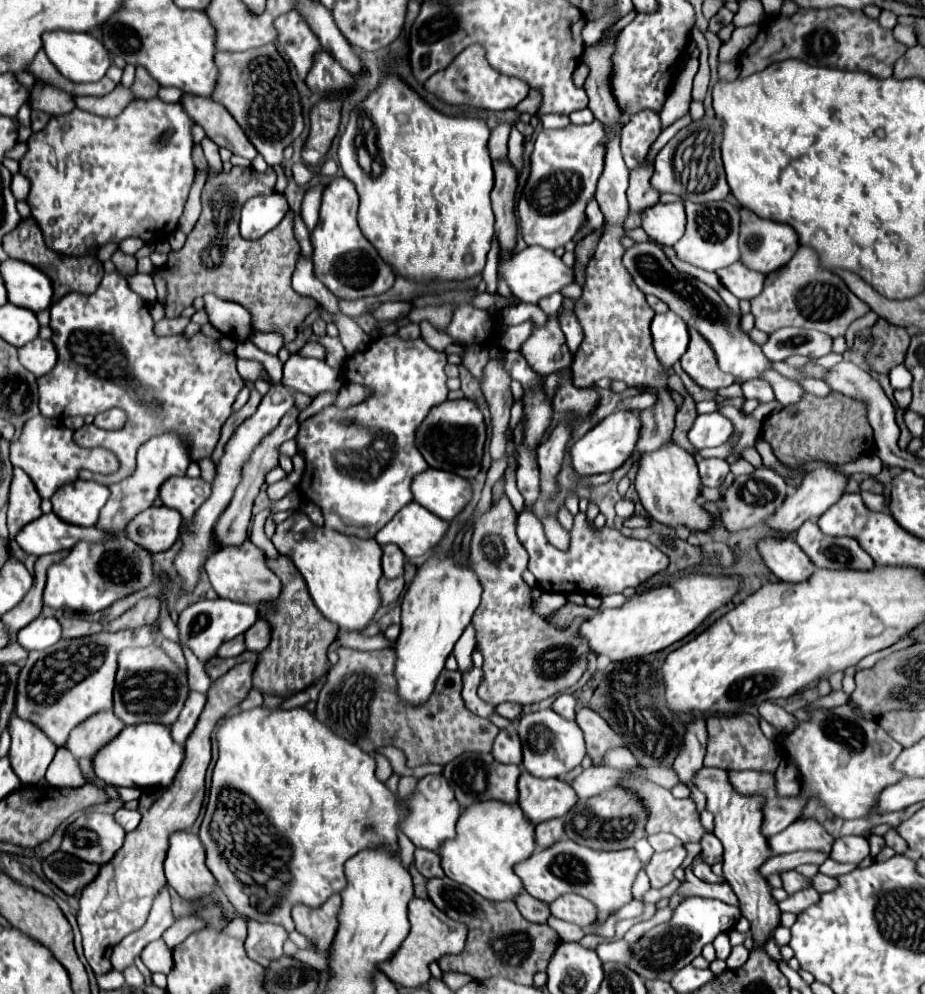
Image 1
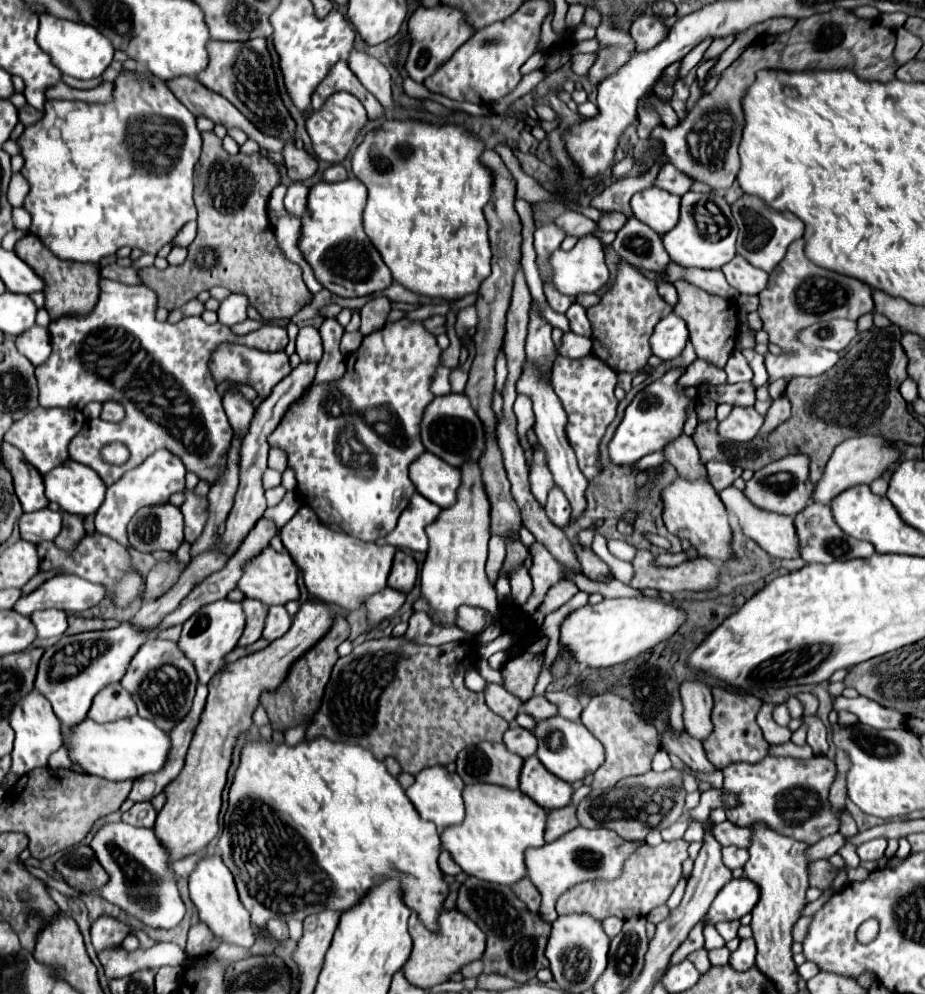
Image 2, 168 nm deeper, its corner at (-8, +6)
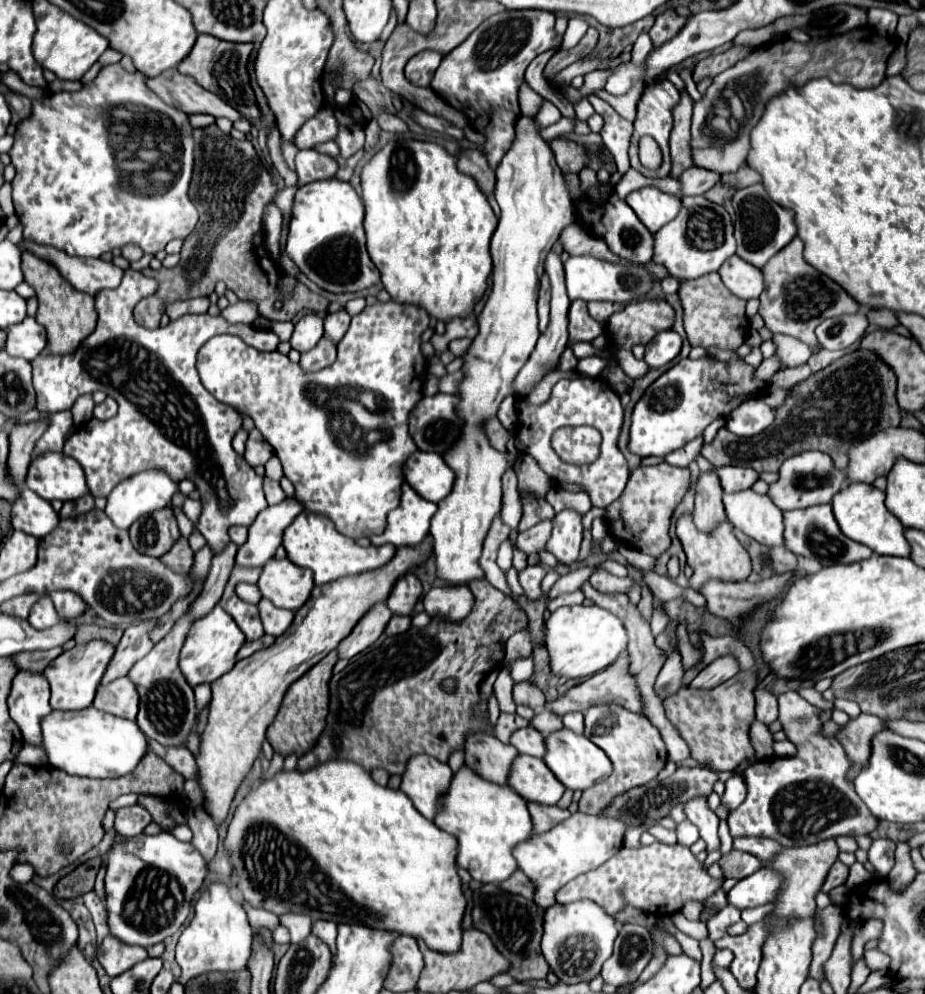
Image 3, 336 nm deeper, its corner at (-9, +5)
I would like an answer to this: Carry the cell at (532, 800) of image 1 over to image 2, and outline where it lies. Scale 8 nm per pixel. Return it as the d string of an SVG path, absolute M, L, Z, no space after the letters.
M536 756L524 760L524 768L520 772L520 790L544 810L568 806L572 796L572 786L548 772Z

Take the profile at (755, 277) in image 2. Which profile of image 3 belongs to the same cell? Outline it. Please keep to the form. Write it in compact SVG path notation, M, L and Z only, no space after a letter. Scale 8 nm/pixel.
M737 255L729 257L721 269L719 269L719 275L723 279L723 283L727 285L727 289L741 297L741 299L753 299L753 297L759 297L761 291L763 291L763 273L749 265L747 261L741 261Z

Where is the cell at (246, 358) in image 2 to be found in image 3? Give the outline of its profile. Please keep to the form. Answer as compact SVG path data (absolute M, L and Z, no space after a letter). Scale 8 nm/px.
M377 303L377 305L367 305L359 315L355 315L351 319L349 331L345 333L345 337L341 339L341 343L337 345L337 361L317 373L303 373L301 367L297 363L291 363L287 355L279 353L279 351L259 351L253 349L249 345L245 345L239 337L235 335L217 335L213 339L209 339L203 349L199 351L197 357L197 369L199 369L199 377L203 387L219 401L239 409L241 413L247 413L255 427L261 431L261 435L265 437L265 441L273 447L275 455L281 459L285 477L293 483L295 487L295 497L297 501L311 513L317 515L325 515L333 521L335 529L347 537L371 537L371 535L381 535L385 531L387 525L387 513L391 509L397 509L397 505L401 503L401 485L405 481L403 477L403 465L409 459L411 453L417 451L417 445L413 445L413 439L409 435L409 413L415 409L415 405L423 399L423 385L427 379L427 359L421 353L421 335L423 331L429 327L429 315L425 309L415 307L415 305L399 305L399 303Z

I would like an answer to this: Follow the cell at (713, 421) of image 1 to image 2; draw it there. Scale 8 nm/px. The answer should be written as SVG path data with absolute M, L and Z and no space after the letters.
M734 406L732 414L724 422L720 422L718 432L720 436L728 440L746 442L746 440L752 440L760 432L762 424L764 424L764 416L756 412L754 406L748 406L748 408Z

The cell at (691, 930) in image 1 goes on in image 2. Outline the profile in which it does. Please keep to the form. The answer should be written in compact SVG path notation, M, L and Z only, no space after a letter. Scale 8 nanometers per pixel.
M748 878L730 880L714 898L708 910L708 924L722 920L740 920L756 906L756 884Z

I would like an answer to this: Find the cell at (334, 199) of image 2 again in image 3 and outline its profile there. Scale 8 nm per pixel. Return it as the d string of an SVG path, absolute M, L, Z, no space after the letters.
M335 177L297 189L287 233L287 253L303 275L329 293L355 293L381 281L381 273L365 249L363 201L351 183Z

